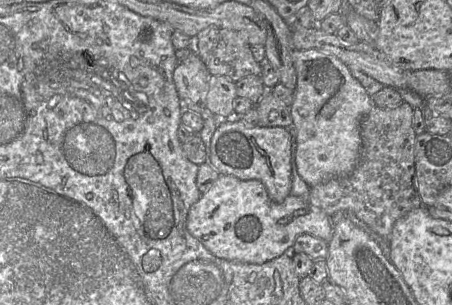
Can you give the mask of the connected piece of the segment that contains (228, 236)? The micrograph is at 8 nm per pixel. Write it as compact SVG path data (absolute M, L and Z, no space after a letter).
M220 175L211 188L201 194L187 215L187 230L214 256L228 261L263 264L290 253L296 238L310 234L329 242L333 234L331 218L321 209L290 194L283 202L273 202L259 180L241 180L232 175Z

